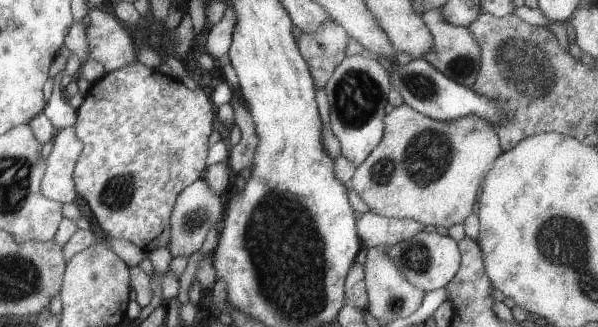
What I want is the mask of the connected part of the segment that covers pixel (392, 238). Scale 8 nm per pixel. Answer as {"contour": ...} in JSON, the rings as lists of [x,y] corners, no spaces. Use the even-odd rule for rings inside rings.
{"contour":[[[371,211],[358,220],[358,235],[368,249],[379,245],[395,246],[400,240],[412,238],[425,228],[424,224],[416,220],[384,217]]]}

